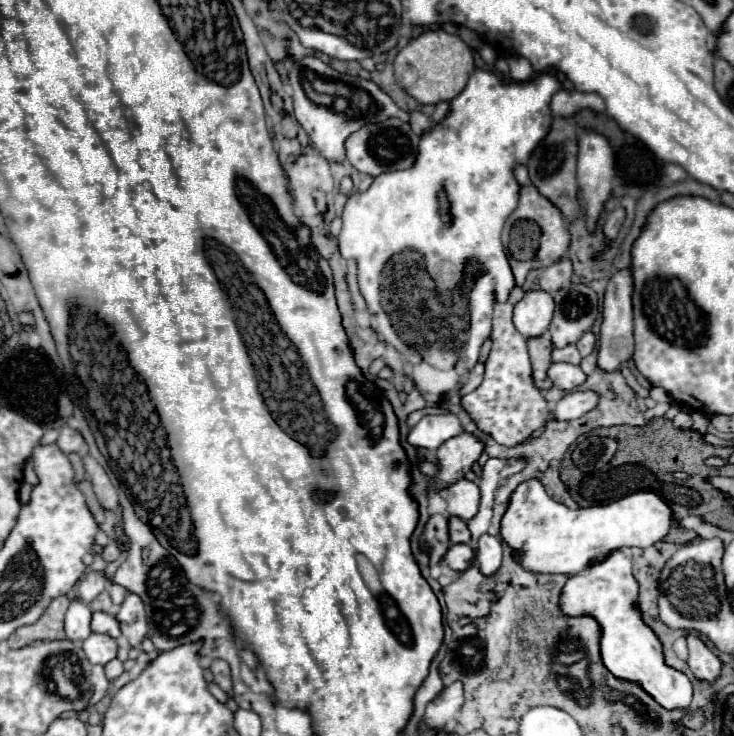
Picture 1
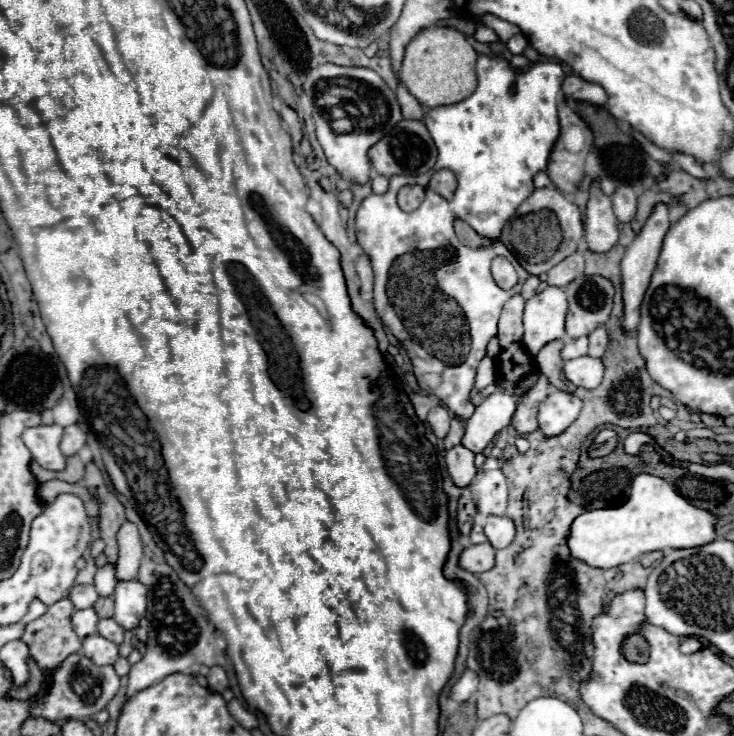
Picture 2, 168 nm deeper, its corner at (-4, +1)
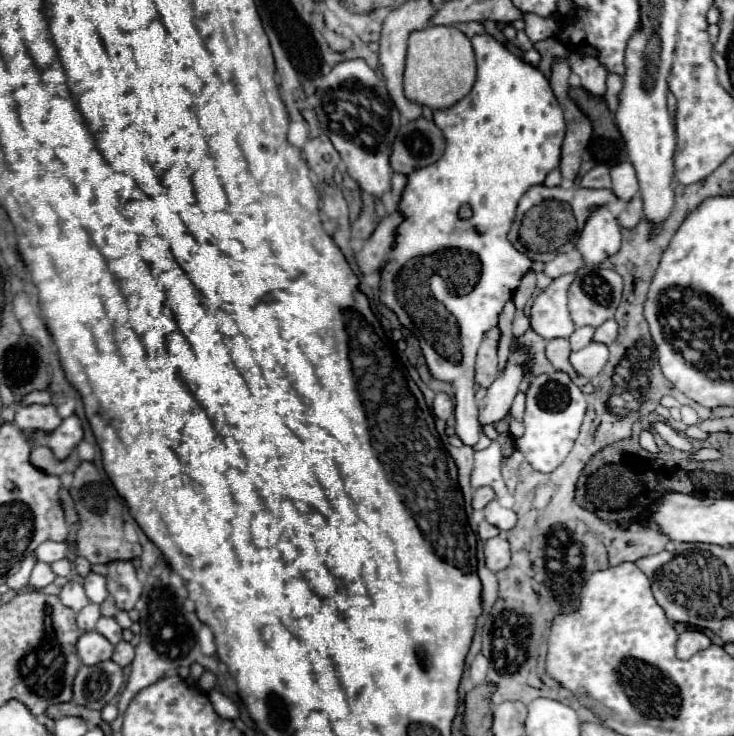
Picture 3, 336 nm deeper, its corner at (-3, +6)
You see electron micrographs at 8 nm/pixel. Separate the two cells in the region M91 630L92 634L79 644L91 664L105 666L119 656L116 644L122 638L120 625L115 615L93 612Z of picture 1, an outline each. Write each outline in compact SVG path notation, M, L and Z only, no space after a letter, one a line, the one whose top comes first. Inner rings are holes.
M93 612L91 618L92 633L106 634L114 639L122 638L120 625L116 621L115 615L104 612Z
M92 633L86 640L79 642L91 664L102 666L119 656L119 653L116 652L118 643L119 640L99 633Z

